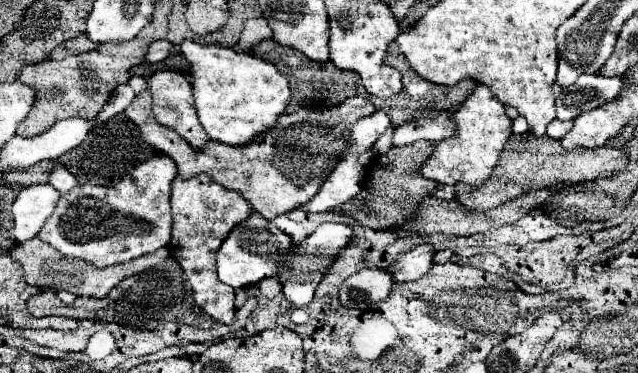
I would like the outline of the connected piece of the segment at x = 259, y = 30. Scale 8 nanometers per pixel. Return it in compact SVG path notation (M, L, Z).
M264 17L258 19L248 19L244 25L244 31L240 35L238 47L242 51L250 51L254 43L258 43L260 39L270 39L272 37L272 29L268 27L268 21Z

